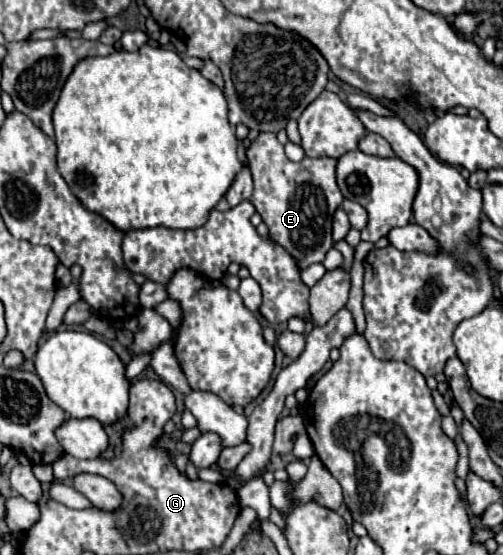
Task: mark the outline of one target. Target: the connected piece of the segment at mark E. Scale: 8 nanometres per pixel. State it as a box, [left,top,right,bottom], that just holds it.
[247,133,343,267]

